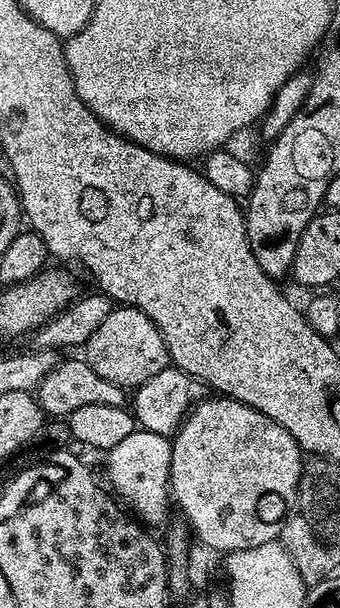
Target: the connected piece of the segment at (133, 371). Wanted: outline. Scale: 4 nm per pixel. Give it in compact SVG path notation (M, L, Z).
M127 306L113 307L110 318L106 318L83 345L82 356L95 372L102 374L102 378L125 390L135 389L136 385L146 382L146 378L154 378L158 370L170 364L166 342L162 342L162 334L158 334L154 322L137 308Z

